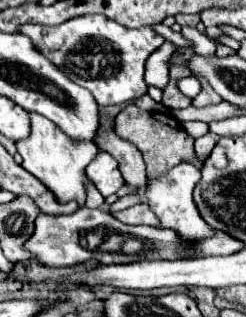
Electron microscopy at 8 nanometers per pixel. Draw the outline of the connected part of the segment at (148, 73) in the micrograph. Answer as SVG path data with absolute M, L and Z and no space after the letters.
M165 42L157 52L153 52L147 60L145 68L145 84L163 90L169 84L169 56L173 54L175 46Z

